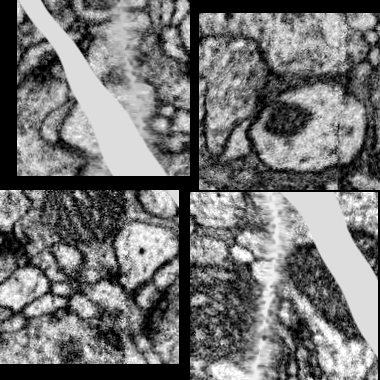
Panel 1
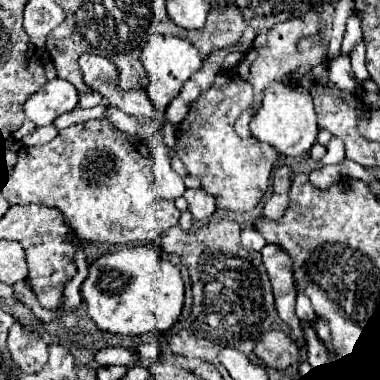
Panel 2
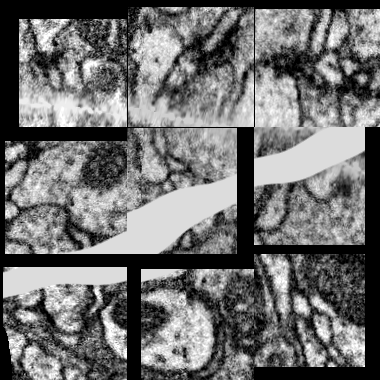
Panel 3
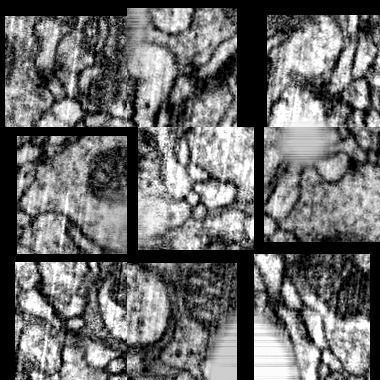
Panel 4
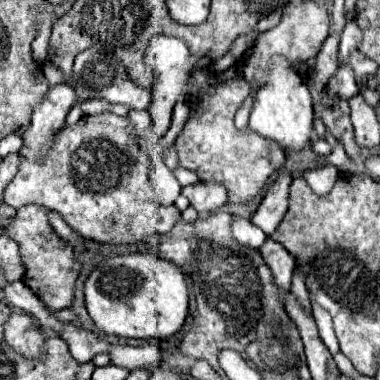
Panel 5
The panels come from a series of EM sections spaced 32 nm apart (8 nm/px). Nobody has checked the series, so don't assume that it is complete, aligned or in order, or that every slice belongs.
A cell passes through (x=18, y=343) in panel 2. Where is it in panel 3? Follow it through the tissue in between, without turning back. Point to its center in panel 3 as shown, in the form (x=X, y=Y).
(x=47, y=372)

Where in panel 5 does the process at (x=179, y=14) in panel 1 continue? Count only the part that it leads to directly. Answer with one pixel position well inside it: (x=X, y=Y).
(x=349, y=39)

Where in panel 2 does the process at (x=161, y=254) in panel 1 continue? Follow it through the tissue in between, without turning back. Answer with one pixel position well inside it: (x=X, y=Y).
(x=170, y=61)

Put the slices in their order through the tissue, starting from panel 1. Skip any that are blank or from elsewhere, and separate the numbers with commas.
1, 2, 3, 4, 5

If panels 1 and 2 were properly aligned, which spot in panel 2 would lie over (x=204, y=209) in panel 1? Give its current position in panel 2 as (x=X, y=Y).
(x=226, y=192)

